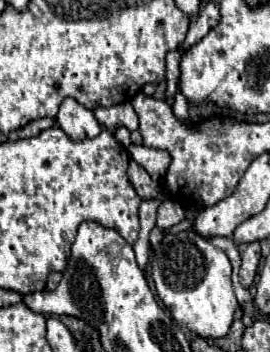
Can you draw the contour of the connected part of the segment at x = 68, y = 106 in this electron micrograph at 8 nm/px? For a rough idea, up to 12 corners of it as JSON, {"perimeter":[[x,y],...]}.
{"perimeter":[[73,98],[63,100],[57,124],[73,140],[95,138],[101,124]]}

